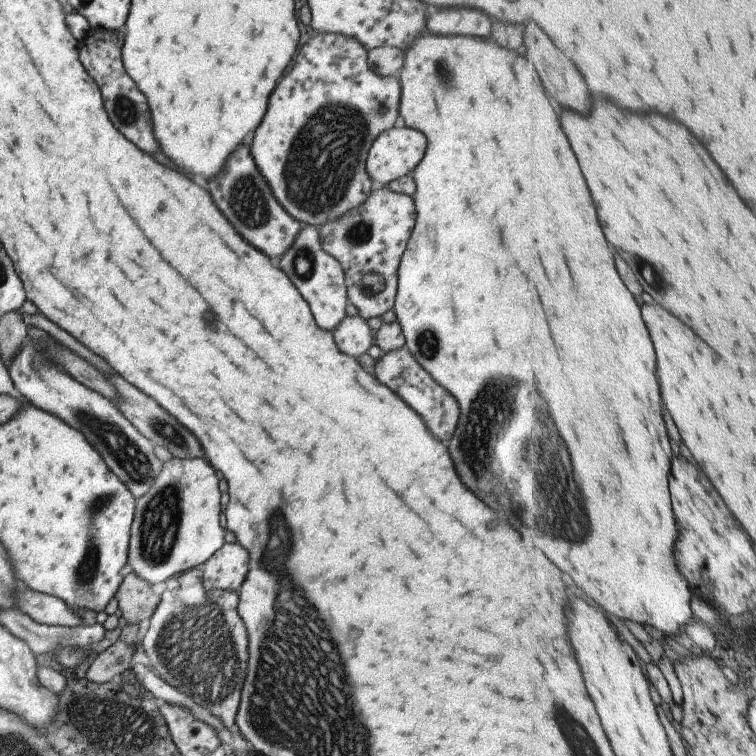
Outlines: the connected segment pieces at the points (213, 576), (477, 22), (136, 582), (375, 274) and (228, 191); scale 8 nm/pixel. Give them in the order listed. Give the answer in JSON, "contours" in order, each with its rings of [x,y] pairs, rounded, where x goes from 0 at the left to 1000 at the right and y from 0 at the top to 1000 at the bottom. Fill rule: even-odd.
{"contours":[[[[296,718],[291,728],[265,749],[269,775],[275,780],[315,782],[331,754],[328,730],[315,718]]],[[[598,11],[598,13],[577,13],[566,16],[566,40],[577,48],[608,45],[608,48],[627,48],[627,50],[646,50],[651,42],[651,32],[646,21],[630,13],[616,11]]],[[[169,754],[153,783],[157,804],[168,825],[185,825],[205,811],[212,790],[204,786],[200,774]]],[[[509,246],[492,251],[476,272],[421,302],[423,315],[418,319],[426,323],[429,333],[448,344],[455,356],[460,397],[474,407],[481,423],[521,407],[528,349],[550,296],[548,291],[548,265]]],[[[328,193],[315,196],[312,206],[307,206],[307,212],[302,214],[302,222],[296,222],[296,228],[291,228],[286,238],[275,241],[275,254],[286,265],[291,280],[315,304],[315,310],[357,341],[373,341],[401,302],[401,296],[389,291],[365,265],[339,214],[331,209]]]]}

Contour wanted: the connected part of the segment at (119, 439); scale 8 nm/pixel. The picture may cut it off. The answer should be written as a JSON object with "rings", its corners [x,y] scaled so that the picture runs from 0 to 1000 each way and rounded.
{"rings":[[[41,454],[29,455],[26,466],[7,483],[19,513],[32,525],[33,532],[48,534],[50,540],[79,550],[82,556],[111,571],[111,577],[116,577],[122,590],[138,606],[140,616],[180,656],[180,661],[201,646],[209,627],[214,627],[212,622],[216,611],[204,601],[204,587],[159,548],[148,530],[90,497],[86,491],[77,489],[79,485],[56,474]]]}

